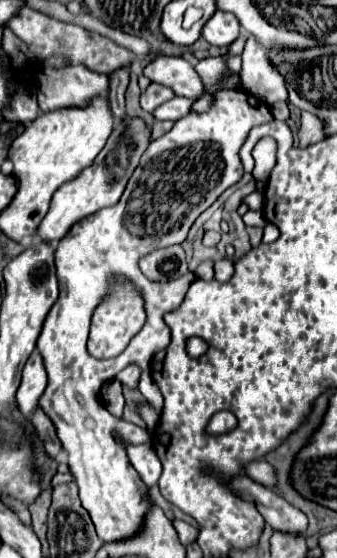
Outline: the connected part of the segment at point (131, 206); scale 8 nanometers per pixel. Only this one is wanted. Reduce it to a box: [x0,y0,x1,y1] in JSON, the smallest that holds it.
[38,36,288,542]

